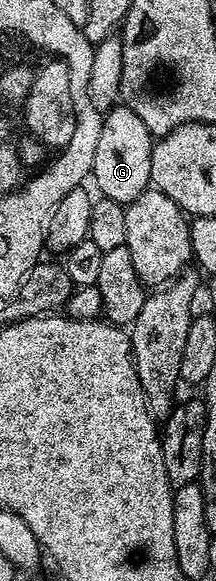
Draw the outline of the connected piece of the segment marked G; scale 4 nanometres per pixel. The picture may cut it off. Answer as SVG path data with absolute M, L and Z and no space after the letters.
M115 106L102 117L100 143L96 145L96 162L92 173L93 183L98 183L101 195L117 204L128 205L151 187L152 150L155 137L150 135L148 126L136 118L132 109Z

